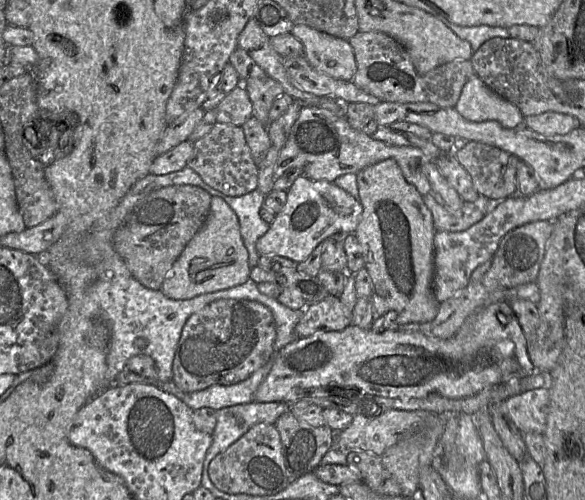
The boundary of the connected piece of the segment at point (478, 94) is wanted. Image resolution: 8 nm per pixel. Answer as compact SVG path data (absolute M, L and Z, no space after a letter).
M476 75L463 86L454 108L469 121L494 120L505 128L523 126L524 116L520 110L513 103L493 92Z

